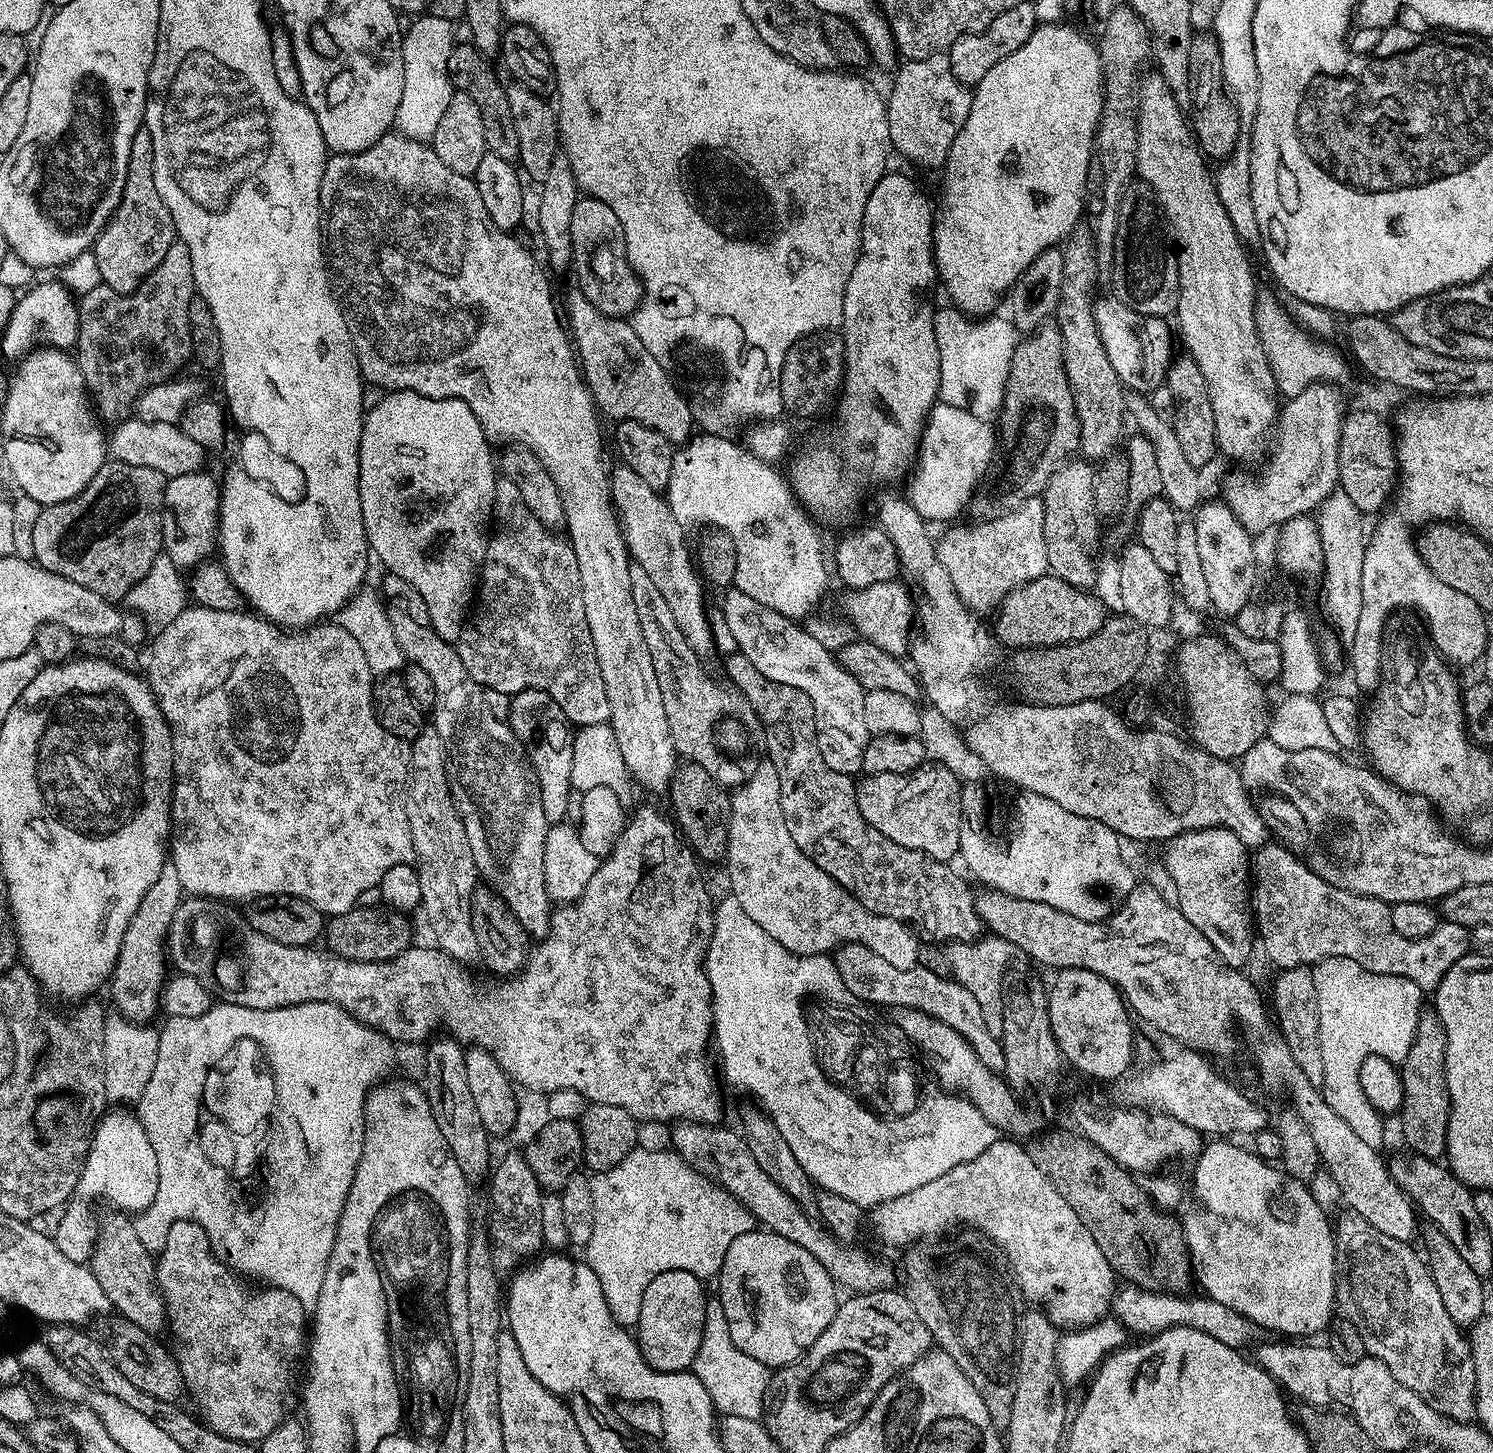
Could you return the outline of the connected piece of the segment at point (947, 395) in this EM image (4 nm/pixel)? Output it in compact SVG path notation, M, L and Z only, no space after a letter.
M955 306L947 307L941 312L939 309L934 316L934 338L938 342L938 358L940 359L939 403L961 408L989 422L995 421L1004 401L1004 386L1018 343L1017 330L1012 325L1011 319L1003 315L1000 317L996 316L997 314L989 314L983 318L973 318L964 315Z

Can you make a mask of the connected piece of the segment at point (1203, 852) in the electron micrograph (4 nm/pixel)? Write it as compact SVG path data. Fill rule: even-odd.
M1225 828L1191 829L1167 843L1162 861L1177 889L1178 909L1195 929L1214 946L1224 964L1234 969L1245 967L1254 948L1254 914L1251 899L1250 854L1244 843Z

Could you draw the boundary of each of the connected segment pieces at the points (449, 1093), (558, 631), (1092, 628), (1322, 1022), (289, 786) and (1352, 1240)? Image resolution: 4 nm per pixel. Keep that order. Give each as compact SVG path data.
M447 1034L437 1035L428 1046L428 1053L424 1056L422 1087L428 1095L434 1122L438 1122L438 1130L442 1130L442 1138L446 1138L446 1146L450 1154L454 1154L454 1162L458 1162L458 1170L462 1170L464 1177L469 1182L476 1182L483 1176L485 1179L493 1159L488 1149L490 1137L482 1126L482 1118L478 1118L478 1106L474 1106L474 1098L470 1095L470 1082L466 1082L464 1048L460 1041L453 1040Z
M503 478L497 479L496 482L494 531L488 538L484 567L480 570L478 581L478 595L475 597L470 619L460 631L460 639L455 641L455 646L462 658L462 666L466 666L470 678L474 678L474 682L481 688L485 690L493 688L496 692L508 692L507 694L515 694L527 688L537 688L546 694L550 694L550 698L554 698L554 702L558 702L558 706L564 712L564 717L573 726L584 728L595 724L609 723L610 706L606 698L606 686L602 682L602 670L598 666L594 642L590 638L590 626L586 622L586 609L582 606L582 582L578 582L578 558L574 558L572 543L568 541L567 535L547 528L538 518L534 518L530 506L526 506L526 502L522 502L522 494L518 491L518 486L514 486L514 482Z
M1042 575L1015 588L1000 601L995 613L995 635L1009 650L1058 647L1088 639L1110 616L1103 602L1092 595L1096 594L1070 586L1054 575Z
M1331 956L1315 965L1311 973L1325 1071L1324 1100L1366 1146L1383 1149L1386 1120L1363 1094L1359 1086L1359 1067L1368 1055L1381 1055L1395 1066L1403 1064L1418 1030L1421 1005L1416 1005L1408 996L1400 997L1400 991L1406 988L1402 978L1368 972L1353 960Z
M189 606L185 608L178 618L174 618L170 623L163 625L160 632L152 640L152 645L148 648L148 672L146 679L150 690L156 699L156 705L162 710L164 721L168 724L168 729L172 735L172 826L170 829L170 863L174 870L178 870L178 878L182 882L185 893L192 896L202 896L209 900L221 902L251 902L259 900L261 896L297 896L323 912L325 917L337 916L343 912L348 912L351 908L357 907L361 903L360 895L363 892L379 889L382 882L382 874L390 870L390 866L395 864L412 864L416 858L414 842L410 834L410 822L406 818L406 806L404 805L404 794L408 783L408 754L409 745L405 741L399 740L390 730L386 730L378 722L376 711L372 705L372 686L374 683L374 673L366 662L366 654L362 654L362 649L358 647L358 642L342 630L342 626L335 622L321 622L307 630L284 631L277 630L273 625L260 619L257 615L249 611L241 610L231 612L230 610L208 609L201 606Z
M1349 1210L1342 1211L1340 1217L1334 1220L1334 1235L1336 1237L1336 1304L1342 1311L1343 1319L1348 1320L1356 1327L1356 1332L1360 1335L1367 1348L1369 1357L1381 1360L1390 1370L1390 1374L1394 1374L1394 1378L1398 1382L1402 1382L1402 1386L1410 1386L1410 1390L1414 1390L1414 1394L1418 1394L1423 1398L1430 1407L1438 1410L1442 1415L1448 1417L1449 1420L1457 1422L1468 1422L1476 1415L1476 1375L1474 1374L1474 1362L1472 1361L1472 1346L1469 1337L1457 1326L1454 1318L1450 1318L1450 1313L1446 1310L1446 1306L1442 1306L1442 1294L1438 1294L1438 1286L1434 1286L1434 1278L1432 1273L1428 1271L1428 1265L1418 1253L1412 1249L1411 1243L1404 1243L1398 1238L1392 1238L1387 1234L1382 1234L1381 1230L1376 1230L1374 1226L1366 1222L1365 1218L1360 1217L1356 1212Z

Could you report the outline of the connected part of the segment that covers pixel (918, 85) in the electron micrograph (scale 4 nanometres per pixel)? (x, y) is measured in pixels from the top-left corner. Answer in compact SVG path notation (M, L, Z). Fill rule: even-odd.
M934 50L926 58L904 60L896 74L892 93L886 96L892 147L924 168L943 169L950 146L954 144L962 122L966 122L966 114L970 114L972 93L954 78L950 58L944 50Z

